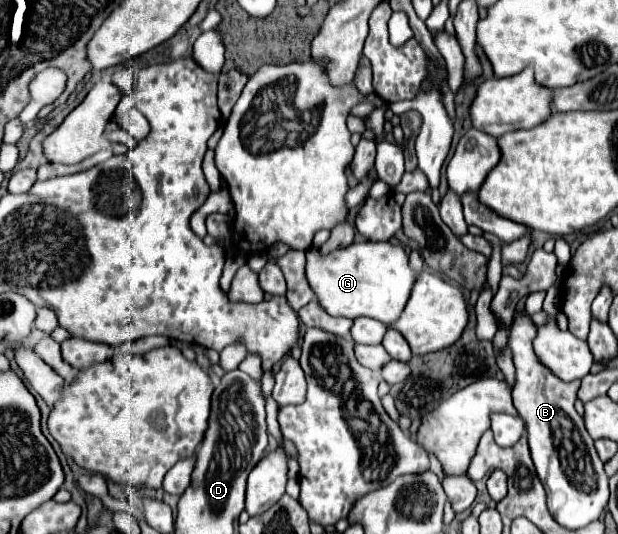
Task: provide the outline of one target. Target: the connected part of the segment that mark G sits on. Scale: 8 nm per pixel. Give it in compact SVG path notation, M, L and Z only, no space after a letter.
M354 242L330 254L322 254L318 248L308 248L306 280L326 314L344 318L368 316L388 326L402 314L416 282L416 274L410 270L402 246L390 242Z

